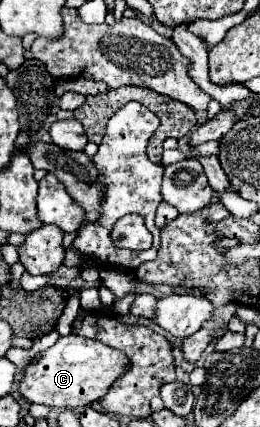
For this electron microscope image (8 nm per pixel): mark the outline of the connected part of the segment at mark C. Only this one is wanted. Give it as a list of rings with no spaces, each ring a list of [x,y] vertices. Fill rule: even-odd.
[[[68,334],[60,336],[52,348],[34,356],[34,360],[24,368],[18,388],[28,402],[60,408],[88,406],[106,394],[106,390],[124,372],[126,366],[128,360],[122,352],[98,340]]]

